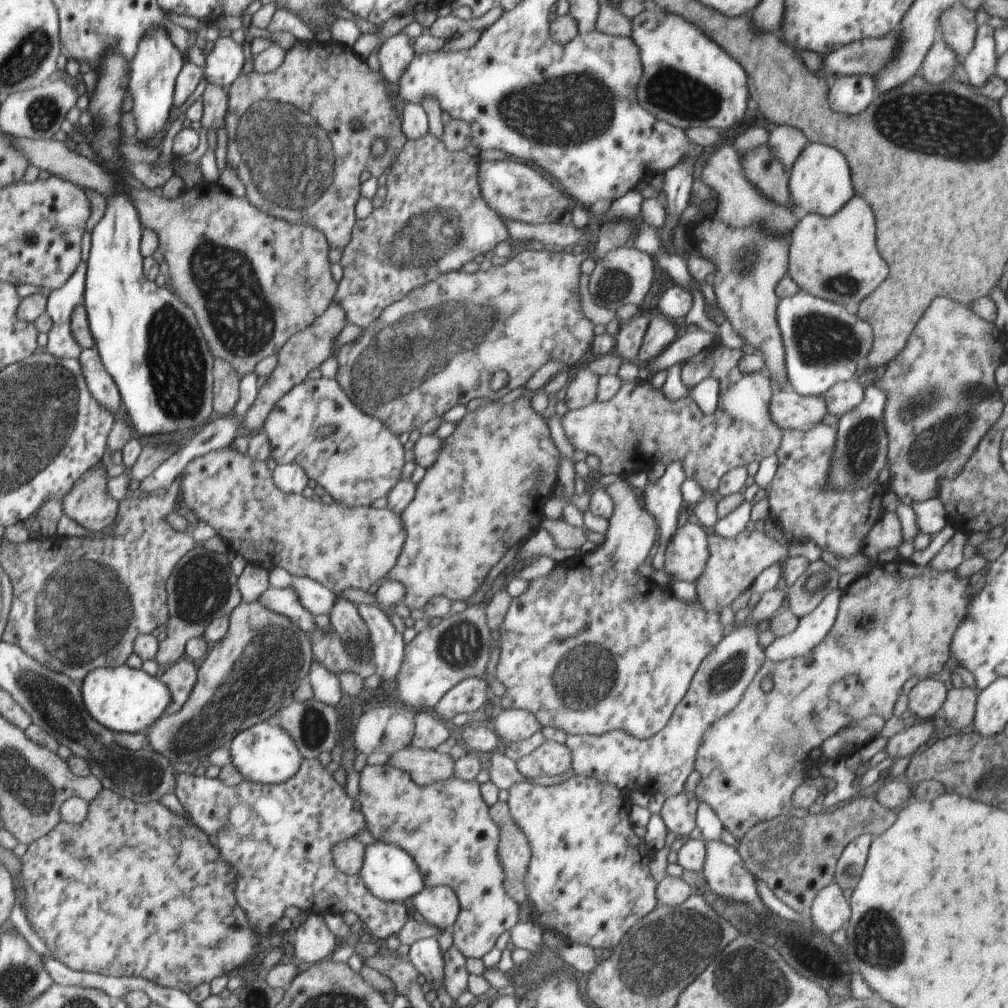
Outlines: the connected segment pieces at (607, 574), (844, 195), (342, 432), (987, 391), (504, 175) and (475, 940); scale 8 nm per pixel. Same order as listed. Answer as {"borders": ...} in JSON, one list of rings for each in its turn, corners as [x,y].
{"borders":[[[[621,476],[621,478],[621,480],[604,488],[614,502],[614,514],[610,516],[606,542],[588,554],[581,554],[569,560],[557,562],[549,574],[530,580],[530,586],[528,586],[526,594],[511,600],[508,612],[504,616],[504,622],[502,622],[502,626],[494,636],[500,648],[499,660],[494,674],[500,684],[506,688],[506,693],[497,700],[497,703],[501,704],[503,709],[524,709],[529,711],[537,718],[542,728],[558,728],[567,735],[594,734],[600,736],[600,734],[606,732],[624,730],[624,732],[632,734],[634,738],[644,739],[658,734],[672,718],[678,703],[686,696],[692,677],[696,674],[702,660],[723,639],[722,634],[724,634],[725,626],[720,622],[720,612],[704,610],[698,597],[694,598],[692,602],[678,600],[672,595],[671,589],[657,587],[656,584],[640,572],[640,566],[648,556],[650,548],[654,546],[658,529],[656,522],[654,522],[654,516],[642,504],[639,491],[630,486],[630,482],[627,482],[626,477]]],[[[810,142],[800,152],[800,156],[789,171],[788,190],[799,219],[805,214],[812,213],[832,216],[855,195],[846,158],[831,146]]],[[[306,378],[289,390],[269,412],[264,432],[278,465],[298,464],[337,503],[364,507],[387,496],[400,481],[404,445],[379,418],[362,412],[336,379]]],[[[951,298],[934,299],[926,308],[920,320],[914,326],[910,339],[906,346],[893,359],[890,359],[880,375],[874,380],[872,386],[882,390],[886,394],[886,406],[884,408],[884,428],[888,434],[888,456],[886,466],[890,474],[890,489],[894,492],[899,502],[914,506],[916,502],[926,502],[938,496],[938,484],[944,479],[956,476],[962,472],[970,456],[975,451],[981,438],[994,426],[994,422],[1000,418],[1003,411],[1003,396],[995,383],[995,372],[1004,361],[1004,332],[999,331],[991,322],[982,320],[969,306],[964,303],[954,302]]],[[[514,160],[481,162],[478,186],[484,202],[503,219],[520,220],[526,224],[544,224],[559,221],[568,211],[568,198],[550,180],[528,164]]],[[[390,764],[366,765],[359,774],[362,814],[370,834],[384,842],[402,848],[410,854],[420,869],[426,888],[448,886],[454,890],[459,902],[458,918],[452,926],[453,945],[466,958],[482,958],[488,954],[496,940],[518,924],[519,904],[504,890],[504,868],[498,860],[500,832],[489,815],[489,806],[482,798],[478,781],[464,782],[455,776],[419,787],[408,772]]]]}

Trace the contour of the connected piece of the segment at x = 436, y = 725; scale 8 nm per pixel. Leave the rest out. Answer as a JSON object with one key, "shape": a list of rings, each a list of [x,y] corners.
{"shape":[[[421,710],[415,711],[414,738],[411,746],[418,750],[436,750],[450,738],[448,723]]]}

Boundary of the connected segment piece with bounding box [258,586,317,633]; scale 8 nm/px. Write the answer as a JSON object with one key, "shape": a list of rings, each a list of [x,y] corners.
{"shape":[[[286,586],[286,588],[268,587],[260,594],[258,602],[270,612],[286,616],[290,620],[290,624],[298,626],[305,633],[316,630],[317,625],[314,617],[300,604],[300,598],[296,596],[292,586]]]}

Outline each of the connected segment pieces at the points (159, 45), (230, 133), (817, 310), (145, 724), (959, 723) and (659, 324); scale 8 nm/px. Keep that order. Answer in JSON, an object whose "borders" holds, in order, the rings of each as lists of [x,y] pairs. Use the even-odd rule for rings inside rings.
{"borders":[[[[148,28],[148,32],[138,42],[137,56],[134,56],[128,82],[128,92],[133,100],[131,112],[136,118],[136,135],[133,140],[148,142],[150,136],[156,136],[166,126],[168,114],[174,104],[174,82],[177,82],[176,78],[181,74],[185,61],[182,52],[170,40],[166,28]]],[[[312,40],[298,41],[286,51],[278,70],[271,73],[251,71],[234,80],[227,88],[224,118],[226,166],[236,171],[250,204],[288,224],[302,226],[305,223],[320,230],[327,238],[330,249],[345,248],[357,221],[355,206],[361,197],[360,176],[364,171],[370,172],[372,177],[384,174],[408,141],[402,134],[400,118],[394,107],[395,87],[391,86],[388,90],[382,82],[383,78],[381,73],[372,72],[368,63],[358,58],[353,50],[336,42],[320,44],[320,41]],[[318,128],[326,132],[322,136],[324,144],[318,144]],[[378,138],[384,141],[386,152],[377,157],[372,154],[372,146]]],[[[798,291],[778,301],[777,321],[784,342],[786,378],[800,396],[822,396],[839,381],[858,376],[871,352],[870,324],[851,315],[845,305]]],[[[128,665],[118,668],[98,668],[86,676],[81,685],[84,706],[104,728],[112,732],[136,734],[157,723],[172,700],[170,688],[162,680],[142,669],[132,670]]],[[[952,688],[948,691],[946,700],[942,705],[941,714],[946,723],[956,731],[968,728],[974,720],[976,700],[979,691],[975,688]]],[[[653,312],[640,346],[636,363],[643,365],[654,360],[672,344],[674,338],[676,338],[674,322],[668,320],[664,315]]]]}

